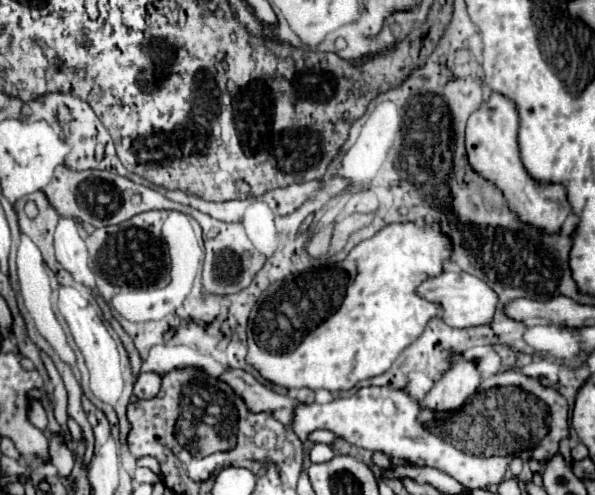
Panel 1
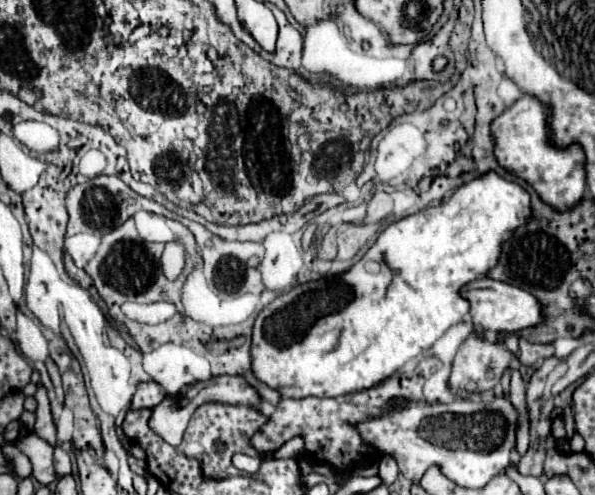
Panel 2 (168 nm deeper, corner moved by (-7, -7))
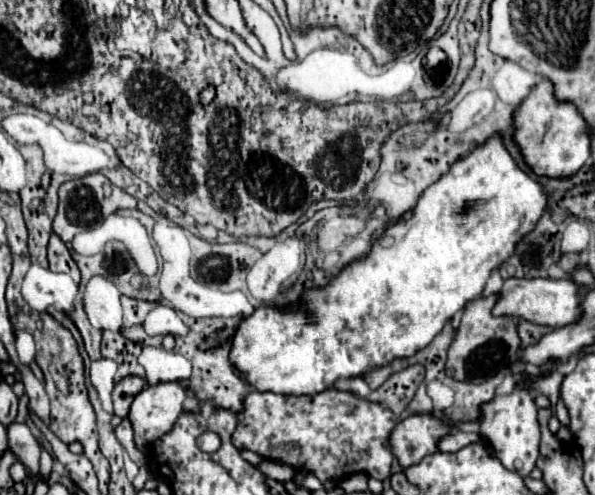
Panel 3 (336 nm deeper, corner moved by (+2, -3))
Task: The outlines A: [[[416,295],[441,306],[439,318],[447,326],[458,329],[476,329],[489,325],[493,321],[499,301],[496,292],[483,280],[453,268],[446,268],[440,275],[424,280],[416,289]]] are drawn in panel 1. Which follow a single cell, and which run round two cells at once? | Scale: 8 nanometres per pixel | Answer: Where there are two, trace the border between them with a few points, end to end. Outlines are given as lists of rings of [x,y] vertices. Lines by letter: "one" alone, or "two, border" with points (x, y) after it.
A: one

